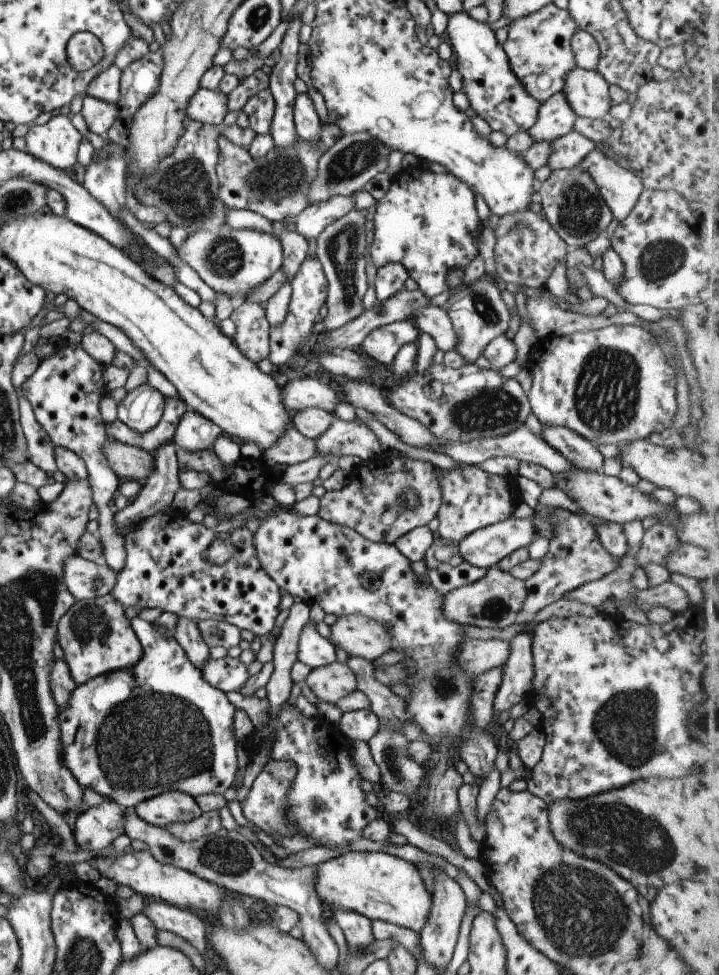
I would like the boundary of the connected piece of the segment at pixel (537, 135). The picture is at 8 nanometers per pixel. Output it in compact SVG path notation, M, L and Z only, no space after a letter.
M557 92L540 105L534 126L527 131L534 142L552 142L568 134L577 117L574 115L566 96Z

